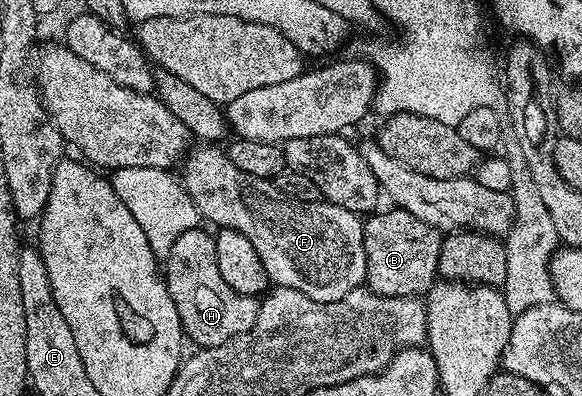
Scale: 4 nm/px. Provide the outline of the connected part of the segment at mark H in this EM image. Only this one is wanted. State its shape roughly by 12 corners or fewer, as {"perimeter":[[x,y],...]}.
{"perimeter":[[214,234],[165,257],[184,336],[206,349],[253,329],[256,296],[225,285]]}

